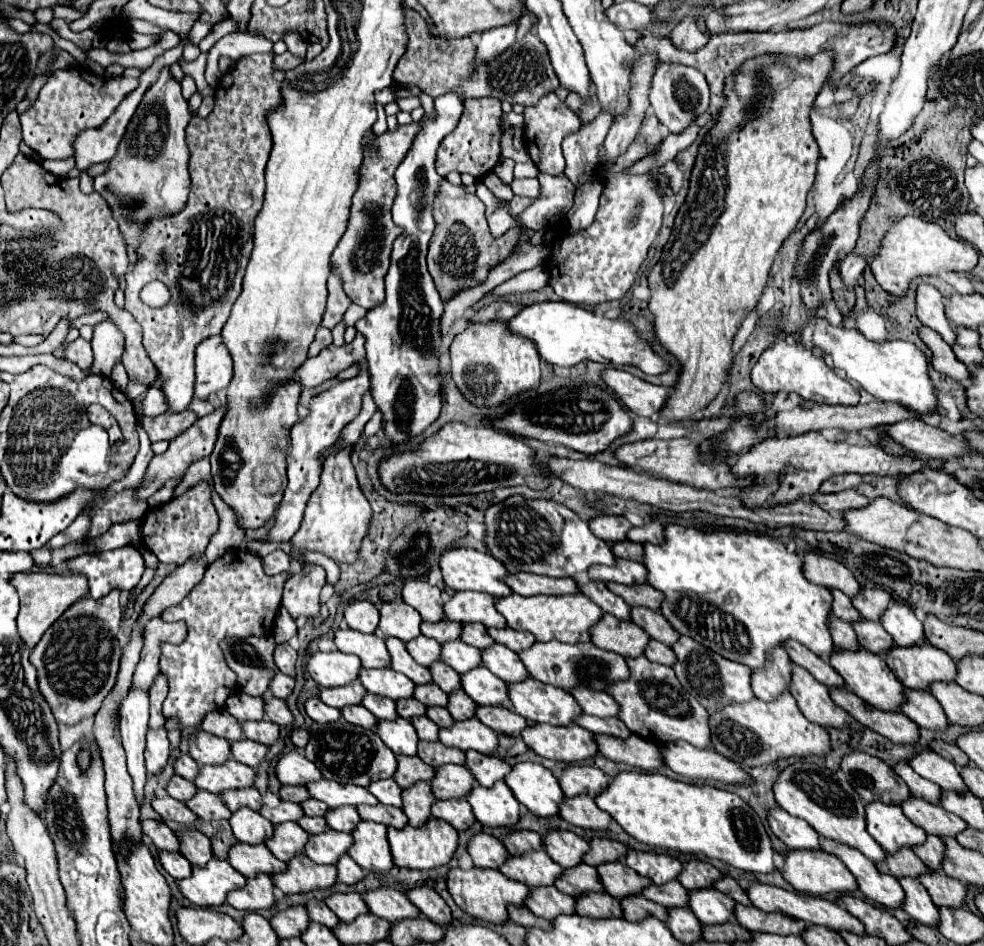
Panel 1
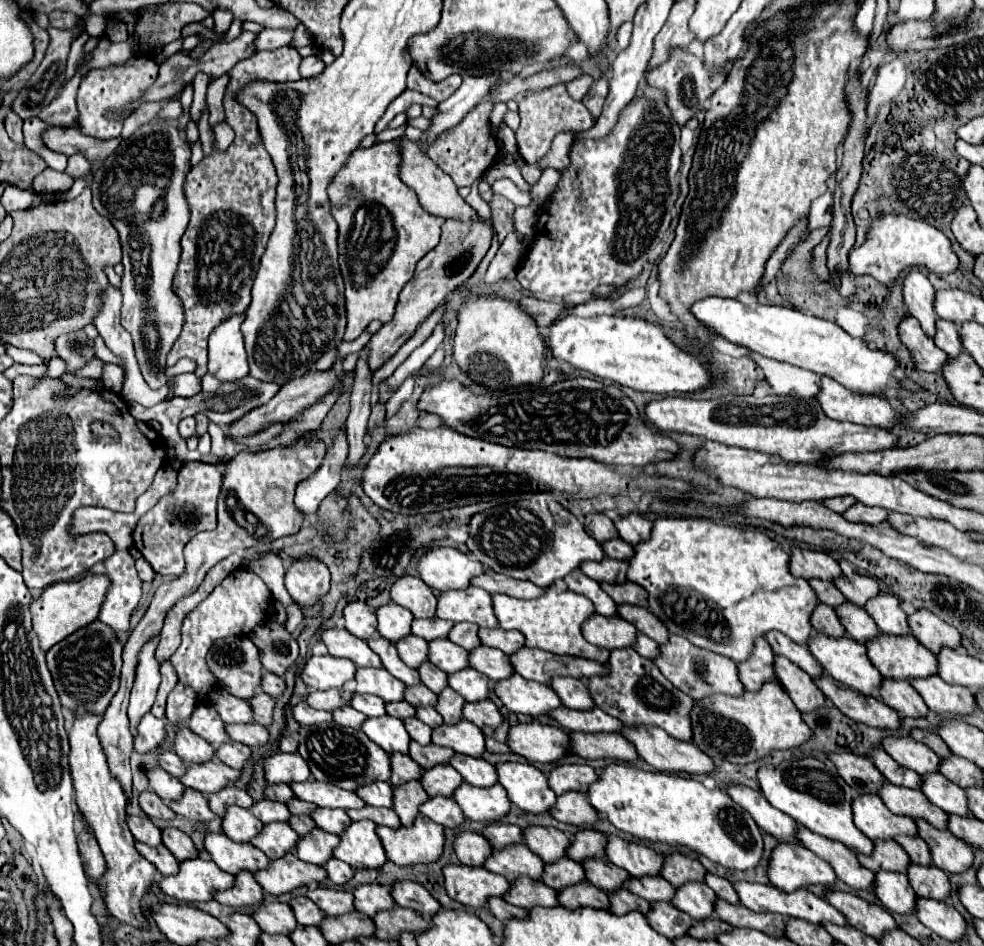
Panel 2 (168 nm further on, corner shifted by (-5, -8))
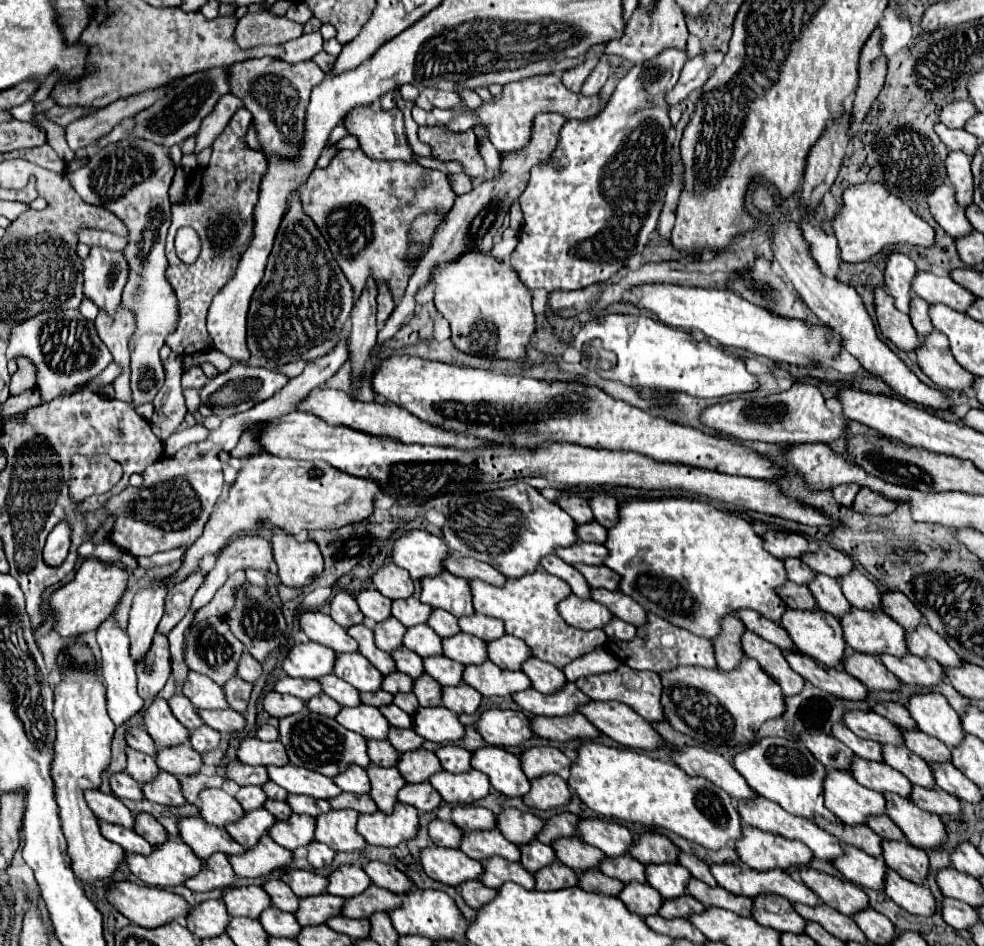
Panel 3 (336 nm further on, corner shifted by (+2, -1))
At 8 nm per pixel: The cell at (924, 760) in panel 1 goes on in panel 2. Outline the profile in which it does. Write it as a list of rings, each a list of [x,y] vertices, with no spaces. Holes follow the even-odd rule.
[[[912,737],[884,739],[884,749],[900,765],[904,765],[906,769],[916,771],[922,777],[940,771],[940,761],[942,759],[936,753],[932,753],[932,749],[928,749],[924,743],[918,743]]]

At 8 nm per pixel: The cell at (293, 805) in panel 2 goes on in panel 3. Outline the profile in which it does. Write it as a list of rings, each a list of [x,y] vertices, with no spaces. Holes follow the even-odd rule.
[[[265,782],[265,786],[261,786],[263,788],[263,792],[267,794],[267,798],[275,798],[275,800],[285,800],[285,796],[287,796],[287,790],[283,790],[281,786],[277,786],[275,782]]]

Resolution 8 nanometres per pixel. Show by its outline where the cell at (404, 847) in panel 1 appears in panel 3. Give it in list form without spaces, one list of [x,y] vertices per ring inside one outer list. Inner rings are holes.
[[[397,802],[391,814],[383,814],[379,810],[373,814],[359,814],[357,832],[367,844],[393,848],[399,842],[415,838],[417,822],[417,810],[409,804]]]

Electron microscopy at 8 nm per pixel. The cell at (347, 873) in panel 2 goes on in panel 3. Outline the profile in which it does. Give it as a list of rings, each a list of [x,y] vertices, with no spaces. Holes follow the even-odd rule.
[[[315,840],[307,846],[307,862],[309,862],[313,868],[323,868],[323,866],[331,864],[331,862],[333,862],[333,856],[335,856],[335,852],[333,852],[329,846],[319,844],[319,842],[315,842]]]

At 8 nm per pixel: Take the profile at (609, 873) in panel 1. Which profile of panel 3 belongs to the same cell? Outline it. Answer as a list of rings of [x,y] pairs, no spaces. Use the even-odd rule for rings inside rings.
[[[579,836],[569,838],[557,838],[551,842],[553,852],[557,854],[557,860],[569,866],[575,872],[585,872],[589,868],[599,866],[599,862],[605,858],[605,854],[587,842],[583,842]]]

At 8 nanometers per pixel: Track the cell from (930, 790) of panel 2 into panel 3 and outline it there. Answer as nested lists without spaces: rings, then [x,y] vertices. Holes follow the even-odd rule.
[[[881,746],[881,754],[883,754],[883,762],[899,770],[903,776],[907,776],[911,784],[935,788],[935,780],[929,764],[917,754],[909,752],[907,746]]]

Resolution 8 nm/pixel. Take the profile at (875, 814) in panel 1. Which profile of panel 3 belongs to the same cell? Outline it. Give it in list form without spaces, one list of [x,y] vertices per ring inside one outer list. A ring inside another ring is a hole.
[[[827,770],[825,806],[845,824],[863,824],[871,814],[885,814],[883,794],[861,786],[849,772]]]

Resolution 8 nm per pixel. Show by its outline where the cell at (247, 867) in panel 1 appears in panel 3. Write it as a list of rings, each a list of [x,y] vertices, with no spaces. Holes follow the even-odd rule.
[[[199,816],[179,818],[177,828],[179,836],[193,850],[193,854],[197,854],[197,858],[209,858],[213,852],[223,852],[223,854],[245,852],[245,848],[239,846],[223,828],[209,826]]]

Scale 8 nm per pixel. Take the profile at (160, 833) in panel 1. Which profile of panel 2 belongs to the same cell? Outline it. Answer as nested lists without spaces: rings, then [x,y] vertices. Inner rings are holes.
[[[128,817],[128,827],[132,831],[132,835],[136,837],[136,841],[146,843],[150,847],[160,847],[162,845],[162,837],[160,837],[160,829],[144,817]]]

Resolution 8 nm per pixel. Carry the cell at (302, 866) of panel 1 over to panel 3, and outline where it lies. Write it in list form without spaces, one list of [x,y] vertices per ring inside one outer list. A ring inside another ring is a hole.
[[[263,836],[261,842],[249,848],[245,854],[227,856],[233,872],[243,878],[259,878],[269,874],[271,870],[285,868],[291,864],[293,854],[273,842],[269,836]]]

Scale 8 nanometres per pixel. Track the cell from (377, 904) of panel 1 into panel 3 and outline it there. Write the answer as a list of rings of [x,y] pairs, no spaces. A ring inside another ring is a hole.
[[[339,866],[329,874],[327,892],[341,898],[351,898],[361,894],[371,884],[369,876],[361,870],[361,866]]]

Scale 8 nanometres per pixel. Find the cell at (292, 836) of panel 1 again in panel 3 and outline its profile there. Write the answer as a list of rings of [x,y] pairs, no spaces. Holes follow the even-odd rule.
[[[261,808],[261,810],[245,812],[245,818],[241,818],[241,822],[233,822],[233,824],[225,826],[225,830],[241,846],[253,848],[259,842],[259,838],[263,834],[267,834],[267,830],[273,826],[273,822],[275,822],[275,818],[265,808]]]

